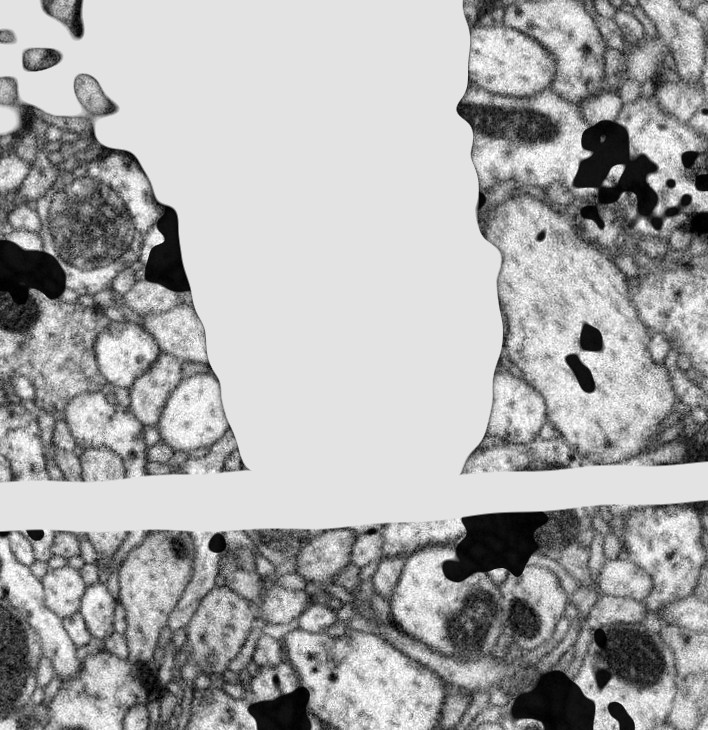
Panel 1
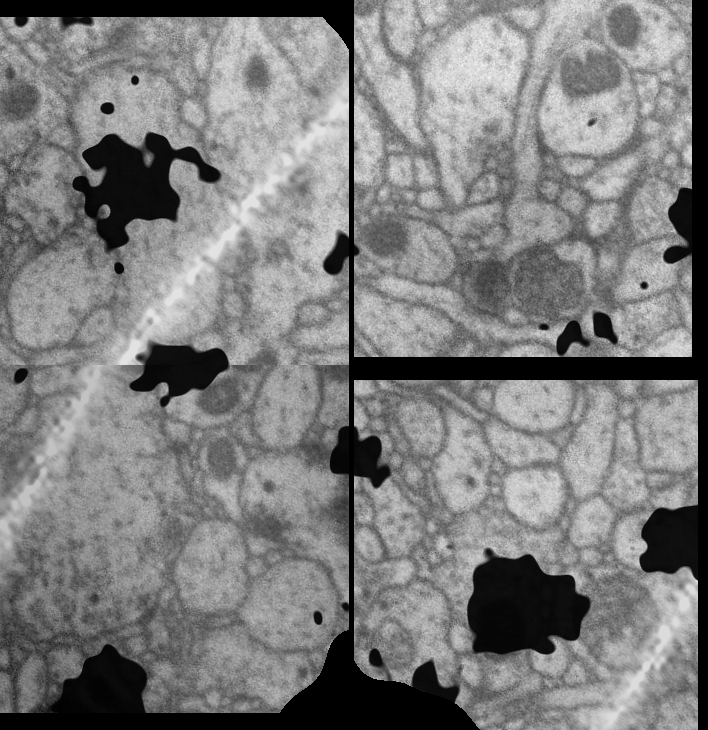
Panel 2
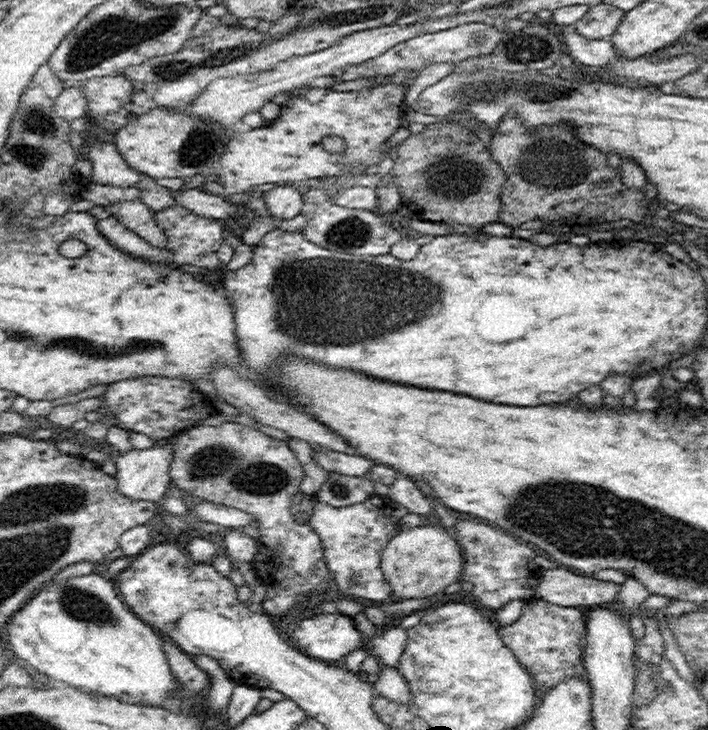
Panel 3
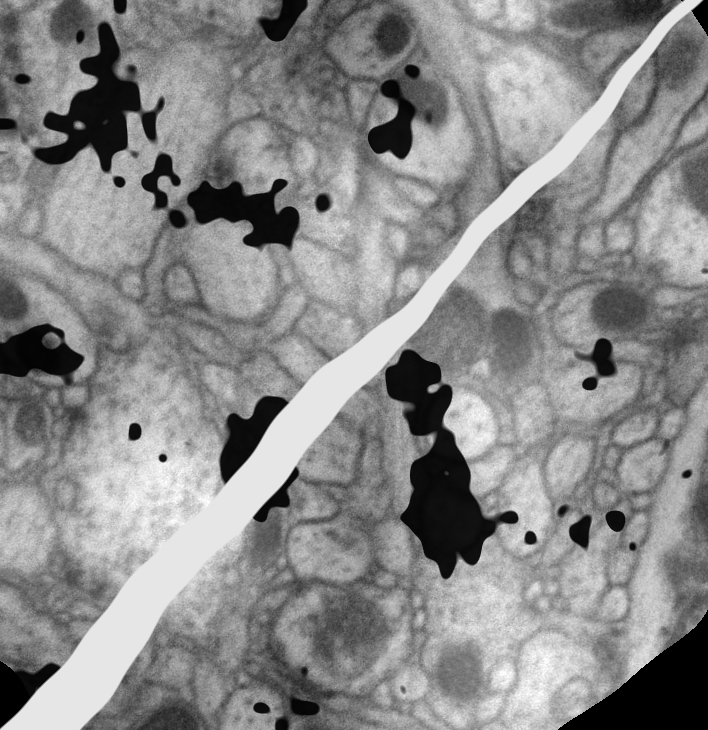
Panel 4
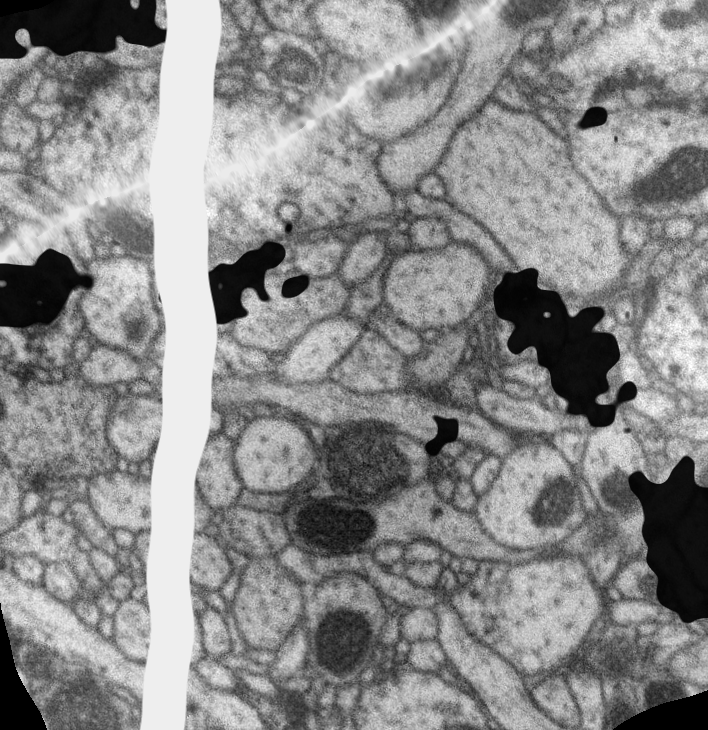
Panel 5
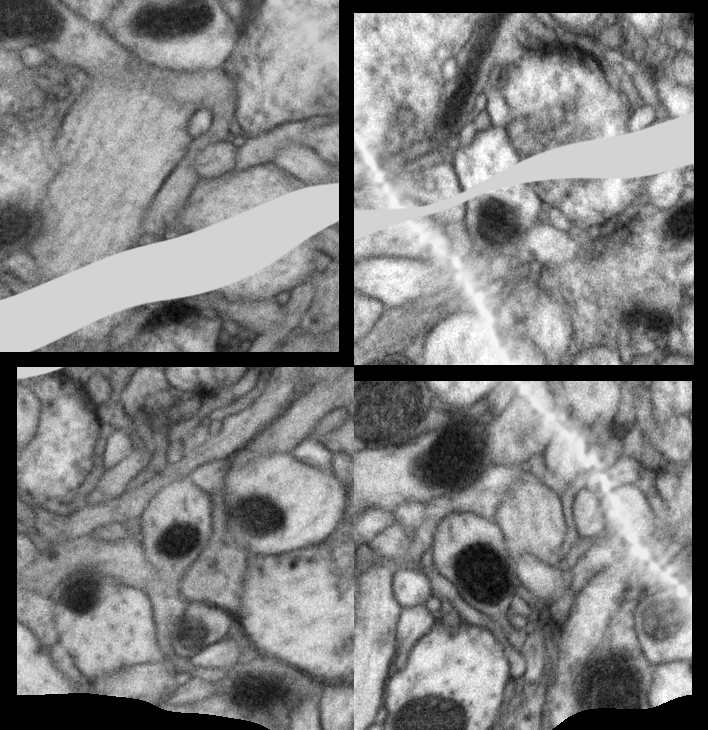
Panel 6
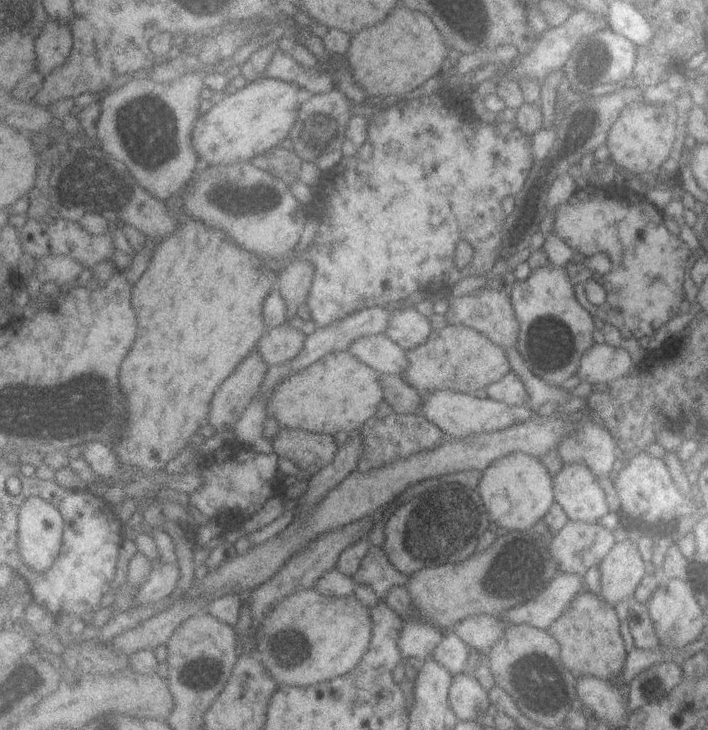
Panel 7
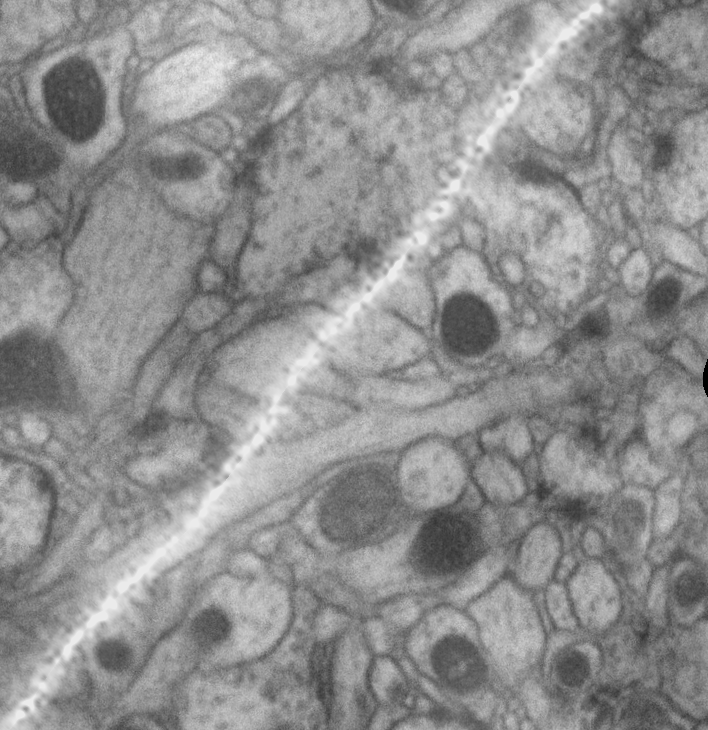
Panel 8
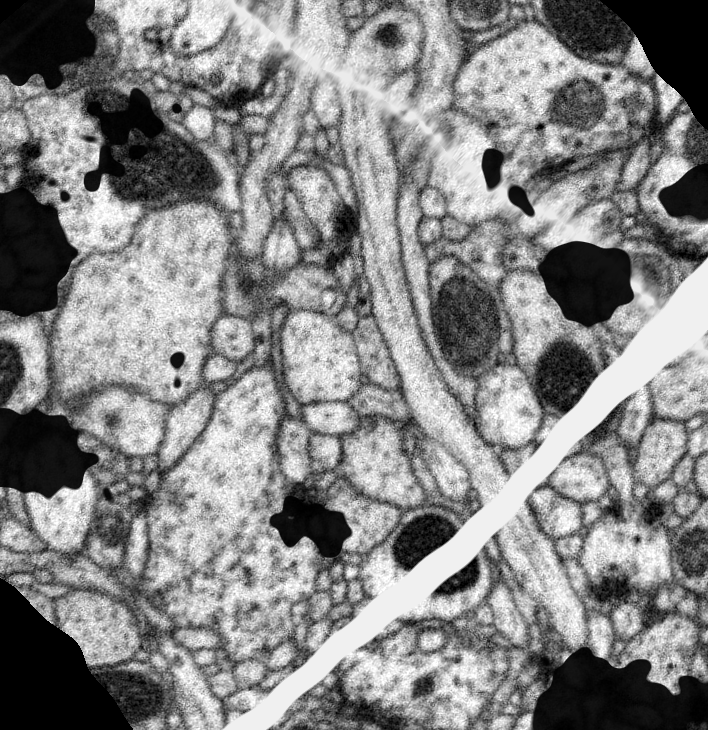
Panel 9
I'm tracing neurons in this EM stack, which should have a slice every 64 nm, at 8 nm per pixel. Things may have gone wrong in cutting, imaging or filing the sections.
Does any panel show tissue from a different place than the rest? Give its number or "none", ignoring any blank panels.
3

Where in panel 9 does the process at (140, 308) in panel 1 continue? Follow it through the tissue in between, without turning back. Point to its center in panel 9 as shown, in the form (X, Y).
(509, 621)

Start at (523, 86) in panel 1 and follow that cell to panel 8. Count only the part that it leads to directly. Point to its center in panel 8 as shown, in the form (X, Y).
(190, 82)

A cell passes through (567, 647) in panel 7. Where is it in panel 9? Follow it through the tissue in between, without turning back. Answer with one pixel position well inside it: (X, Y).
(704, 381)

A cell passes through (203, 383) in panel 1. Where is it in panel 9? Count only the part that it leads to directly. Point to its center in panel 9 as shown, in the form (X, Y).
(509, 411)

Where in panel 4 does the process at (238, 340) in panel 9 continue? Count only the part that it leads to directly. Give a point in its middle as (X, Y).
(180, 285)

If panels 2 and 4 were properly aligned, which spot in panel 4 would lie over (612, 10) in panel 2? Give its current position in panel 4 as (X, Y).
(405, 24)

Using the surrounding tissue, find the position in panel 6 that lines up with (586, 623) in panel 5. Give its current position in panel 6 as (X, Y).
(275, 644)

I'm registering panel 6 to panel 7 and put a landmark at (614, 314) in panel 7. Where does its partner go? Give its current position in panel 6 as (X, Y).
(563, 200)

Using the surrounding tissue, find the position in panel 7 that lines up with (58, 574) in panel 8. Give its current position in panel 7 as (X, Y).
(125, 606)

